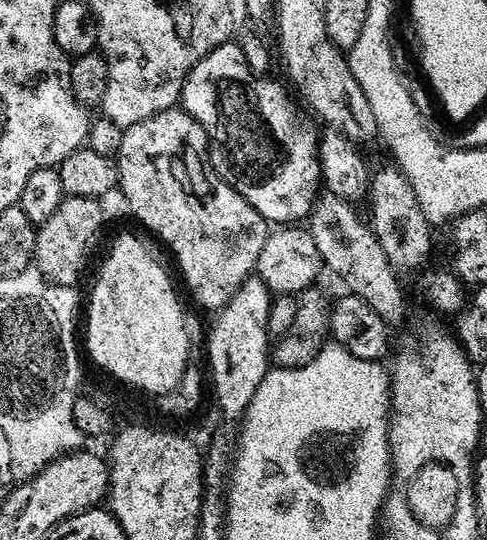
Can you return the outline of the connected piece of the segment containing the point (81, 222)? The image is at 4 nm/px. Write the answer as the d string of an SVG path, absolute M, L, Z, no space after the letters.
M67 196L41 225L42 234L35 238L34 267L52 282L68 286L78 285L87 264L87 255L95 248L95 236L103 232L103 208L93 196Z

